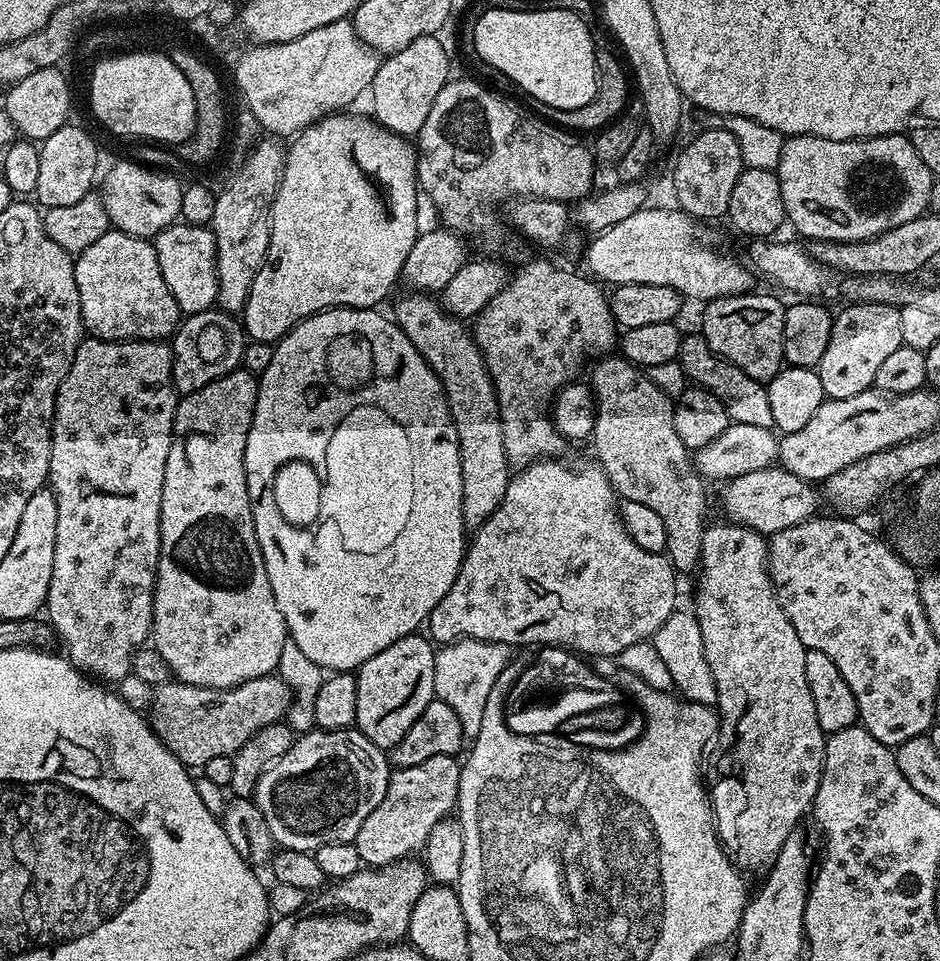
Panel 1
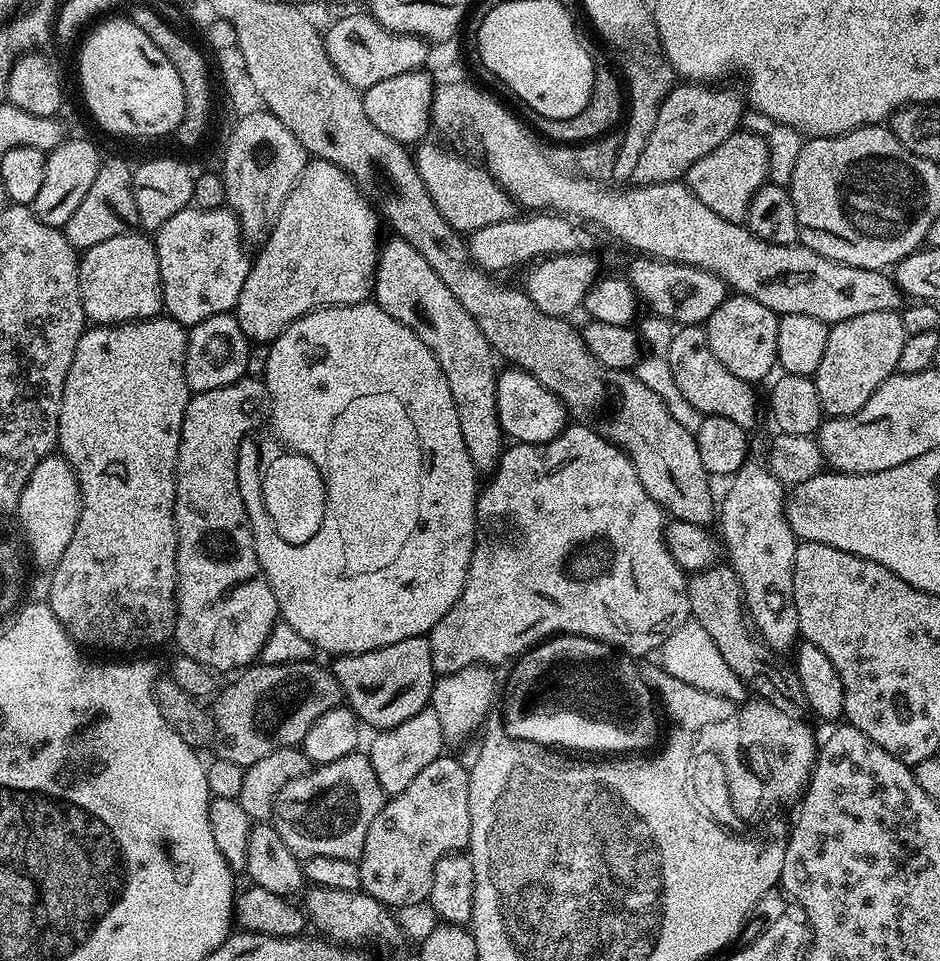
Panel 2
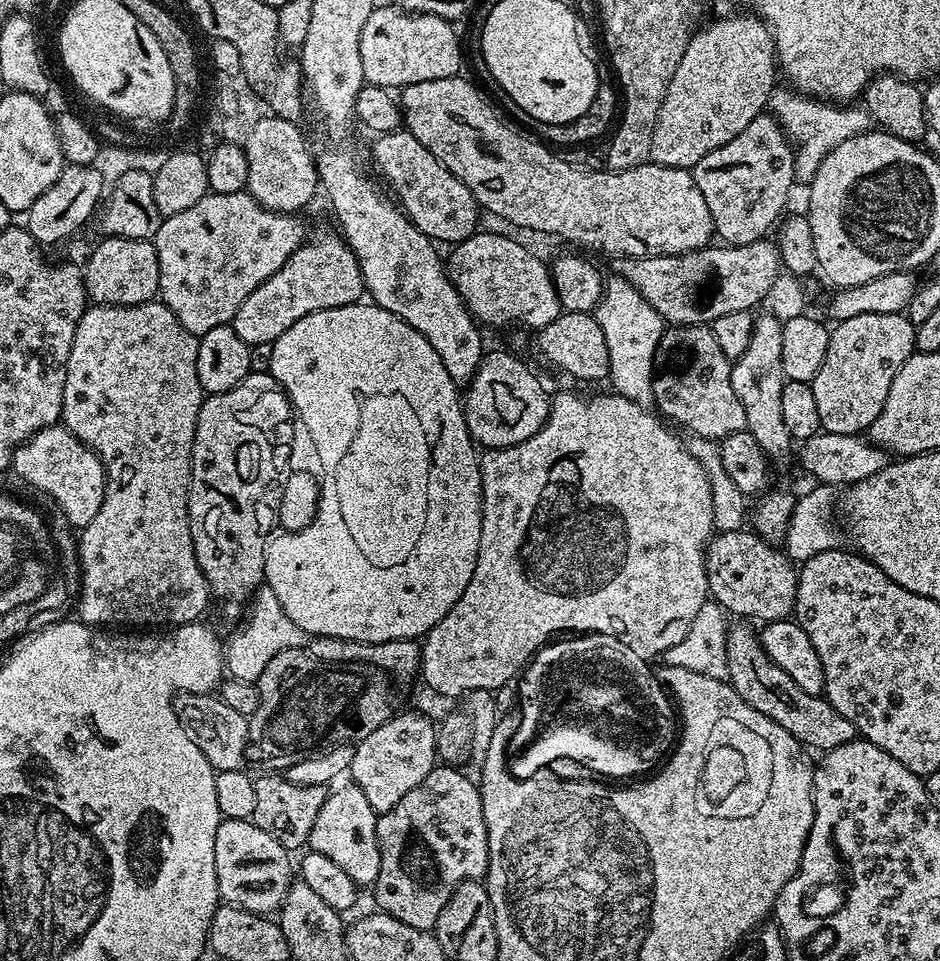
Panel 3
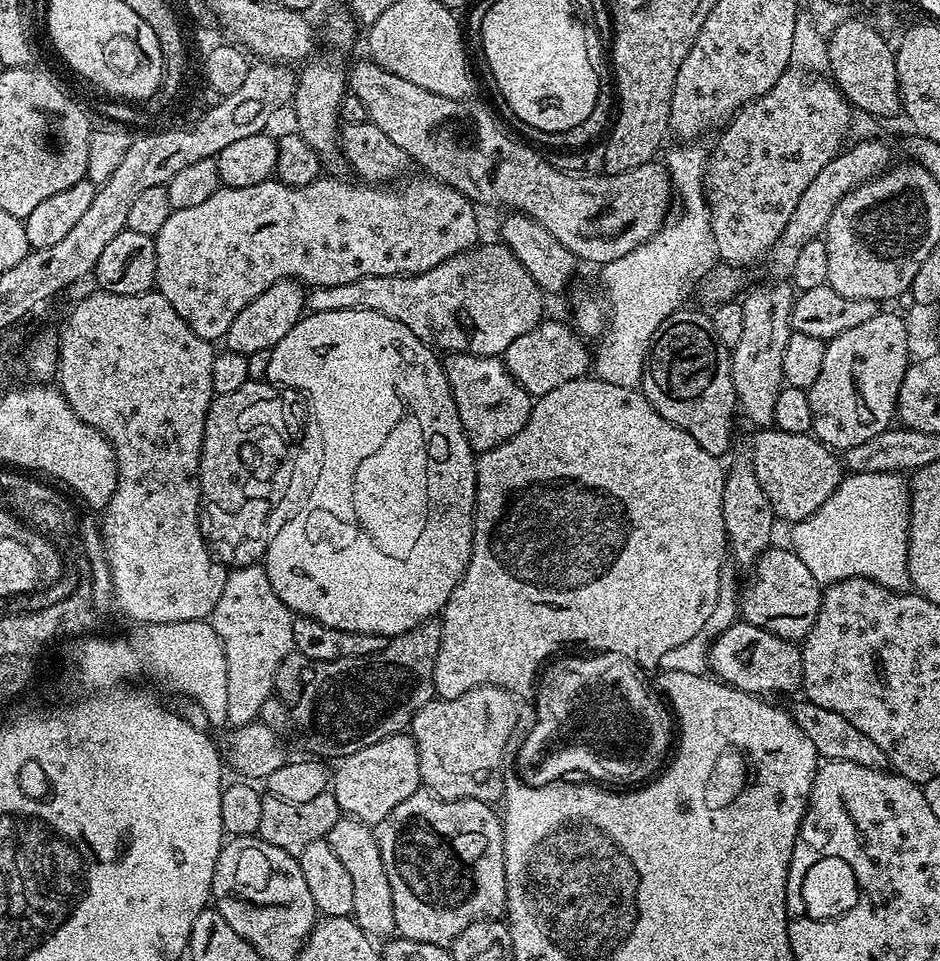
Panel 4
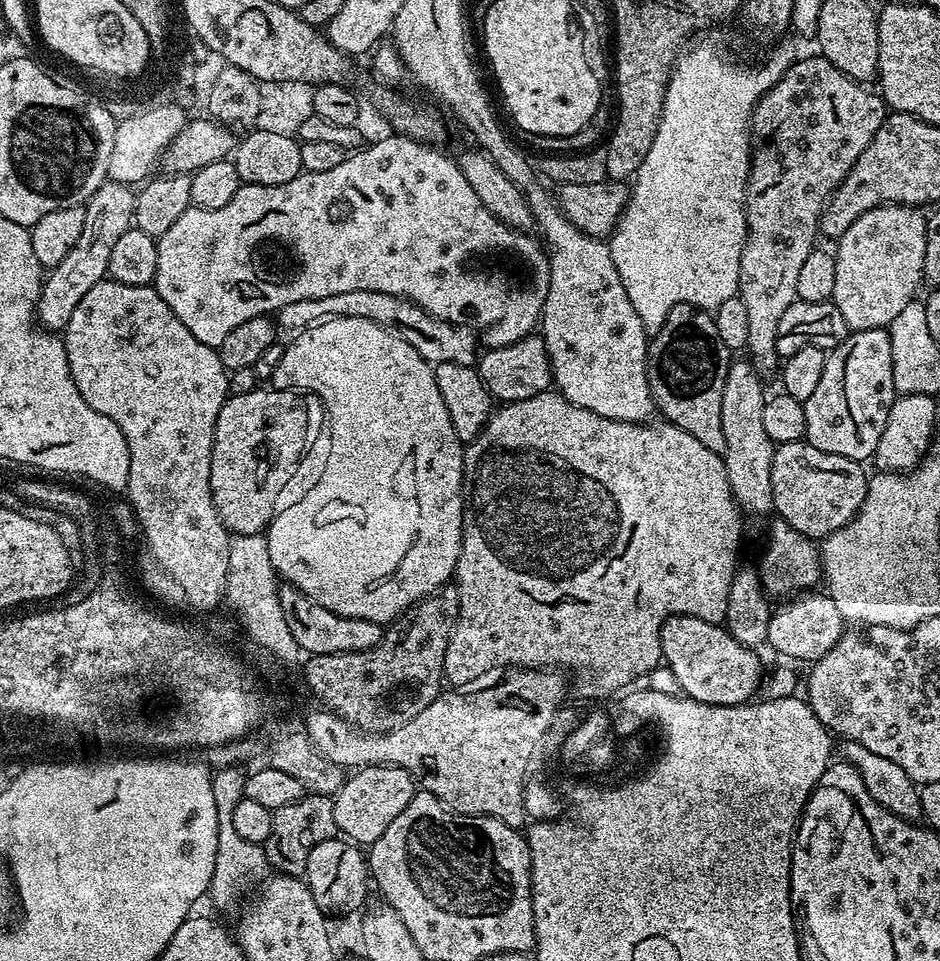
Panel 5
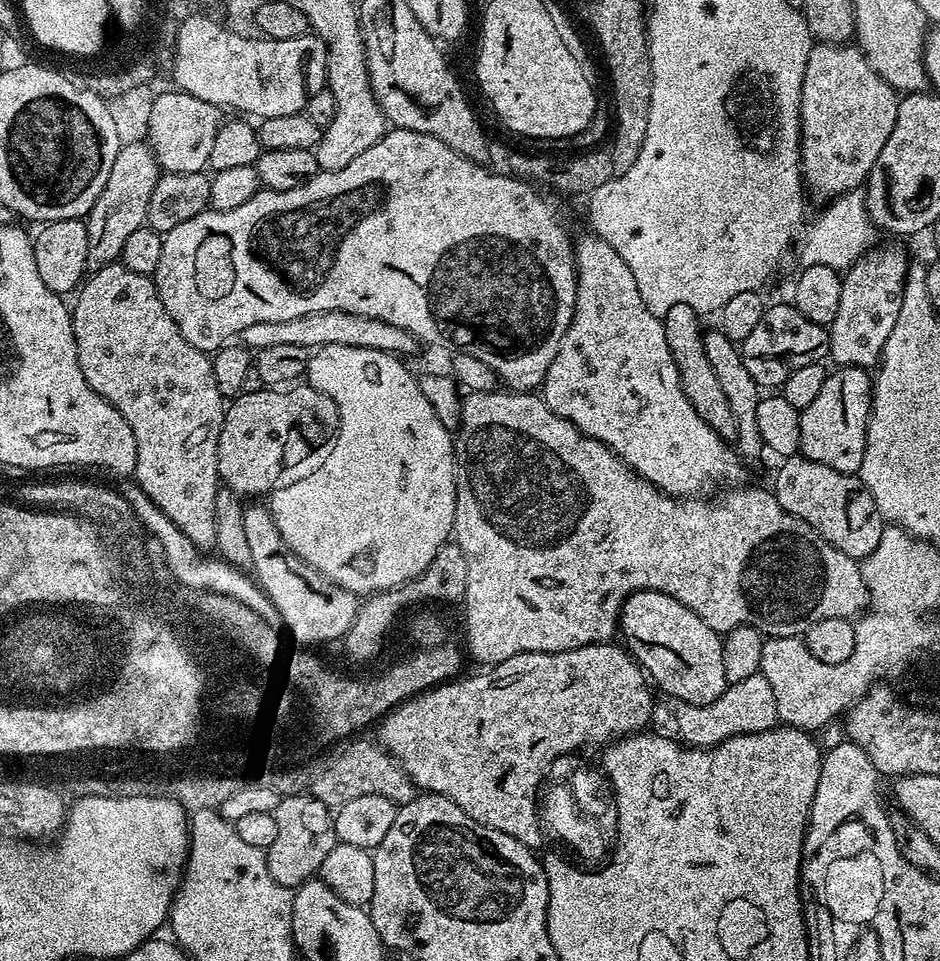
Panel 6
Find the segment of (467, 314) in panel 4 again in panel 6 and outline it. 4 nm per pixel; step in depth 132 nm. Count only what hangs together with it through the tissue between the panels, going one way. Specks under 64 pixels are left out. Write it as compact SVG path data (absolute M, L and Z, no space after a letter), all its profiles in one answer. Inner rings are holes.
M318 310L318 314L302 314L302 318L290 318L287 322L254 322L254 326L246 326L238 337L239 343L249 350L259 350L266 346L302 346L315 350L330 344L346 346L362 346L401 358L409 358L416 352L418 341L404 328L390 326L390 322L382 322L378 318L370 318L362 314L350 314L342 310Z

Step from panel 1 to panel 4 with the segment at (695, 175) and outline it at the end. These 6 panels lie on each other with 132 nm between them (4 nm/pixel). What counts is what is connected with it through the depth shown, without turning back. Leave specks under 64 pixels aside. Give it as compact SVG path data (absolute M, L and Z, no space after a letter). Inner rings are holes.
M789 70L782 74L782 78L778 78L778 82L774 82L774 86L770 86L770 90L766 90L766 94L762 94L756 100L751 100L745 104L731 120L728 121L723 129L720 138L720 145L716 150L712 150L708 158L708 166L704 174L704 197L708 200L708 208L712 213L712 237L716 239L716 250L719 259L723 263L733 266L749 266L755 260L763 261L771 252L772 247L778 242L778 238L786 230L786 224L790 222L790 214L794 214L794 206L798 206L798 198L802 198L802 193L806 191L806 186L810 186L810 182L814 182L814 177L818 175L818 170L822 170L822 166L826 166L826 162L830 162L845 147L846 141L849 139L850 129L852 126L852 118L854 109L849 104L846 97L842 95L839 88L832 83L831 79L825 78L820 74L813 74L806 71Z

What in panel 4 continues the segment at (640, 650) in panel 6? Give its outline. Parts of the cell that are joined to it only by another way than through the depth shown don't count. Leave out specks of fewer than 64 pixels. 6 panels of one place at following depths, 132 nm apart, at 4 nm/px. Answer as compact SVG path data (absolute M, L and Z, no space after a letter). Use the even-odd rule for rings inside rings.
M737 622L712 640L708 649L710 672L717 680L753 694L792 692L804 683L804 654L799 643L783 640L770 630Z

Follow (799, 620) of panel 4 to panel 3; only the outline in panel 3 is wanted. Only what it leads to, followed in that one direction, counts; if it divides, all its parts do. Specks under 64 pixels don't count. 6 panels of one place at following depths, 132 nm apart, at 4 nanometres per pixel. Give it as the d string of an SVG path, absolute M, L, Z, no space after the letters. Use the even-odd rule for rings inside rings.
M741 530L739 532L716 532L704 549L704 565L708 579L708 595L721 605L724 611L736 618L748 622L760 620L787 620L793 615L796 606L796 577L798 568L790 559L787 551L780 552L775 543L761 539L755 531Z

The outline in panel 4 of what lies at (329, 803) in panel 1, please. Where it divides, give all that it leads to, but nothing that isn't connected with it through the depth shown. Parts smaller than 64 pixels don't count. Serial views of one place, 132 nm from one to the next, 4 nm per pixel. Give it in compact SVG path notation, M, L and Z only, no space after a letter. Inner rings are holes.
M341 818L328 831L326 839L330 850L334 850L334 854L338 854L338 859L342 861L342 867L350 873L350 882L354 889L352 916L356 925L367 936L373 938L391 937L396 932L394 894L390 894L390 878L386 878L386 870L382 866L375 831L360 820Z

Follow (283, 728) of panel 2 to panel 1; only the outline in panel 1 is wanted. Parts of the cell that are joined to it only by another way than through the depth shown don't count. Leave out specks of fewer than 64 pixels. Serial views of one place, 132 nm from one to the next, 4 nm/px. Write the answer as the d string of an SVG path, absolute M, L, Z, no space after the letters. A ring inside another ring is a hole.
M275 674L254 678L233 688L203 688L169 682L155 685L150 723L158 739L164 743L166 750L170 750L170 754L174 754L174 758L178 758L189 770L200 770L206 762L210 762L210 758L235 756L238 749L246 746L250 737L262 730L262 726L281 723L287 717L292 702L292 691L286 686L286 682L282 682L282 678Z

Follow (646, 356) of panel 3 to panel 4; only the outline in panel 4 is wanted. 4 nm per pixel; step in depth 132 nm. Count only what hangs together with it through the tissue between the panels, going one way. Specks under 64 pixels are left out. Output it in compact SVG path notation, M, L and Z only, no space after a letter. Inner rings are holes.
M680 142L677 148L672 148L668 152L668 160L666 159L666 167L668 169L668 177L672 180L672 187L675 195L678 197L678 208L680 204L680 217L669 219L664 227L660 229L658 234L654 234L654 238L650 238L642 246L638 246L634 250L630 250L630 254L622 254L622 258L614 258L614 262L603 265L604 284L608 287L608 296L606 295L606 308L610 313L610 319L606 324L606 331L603 333L602 339L599 341L600 350L596 352L594 358L594 372L599 379L610 382L610 386L626 386L627 388L639 389L644 379L644 365L646 363L646 353L652 347L652 339L656 337L656 332L666 322L666 318L670 318L670 314L679 312L684 300L688 295L693 295L694 289L699 285L700 281L707 277L708 273L718 264L718 253L716 250L716 239L712 237L712 213L708 208L708 200L704 197L704 174L708 166L709 153L703 148L700 142Z

